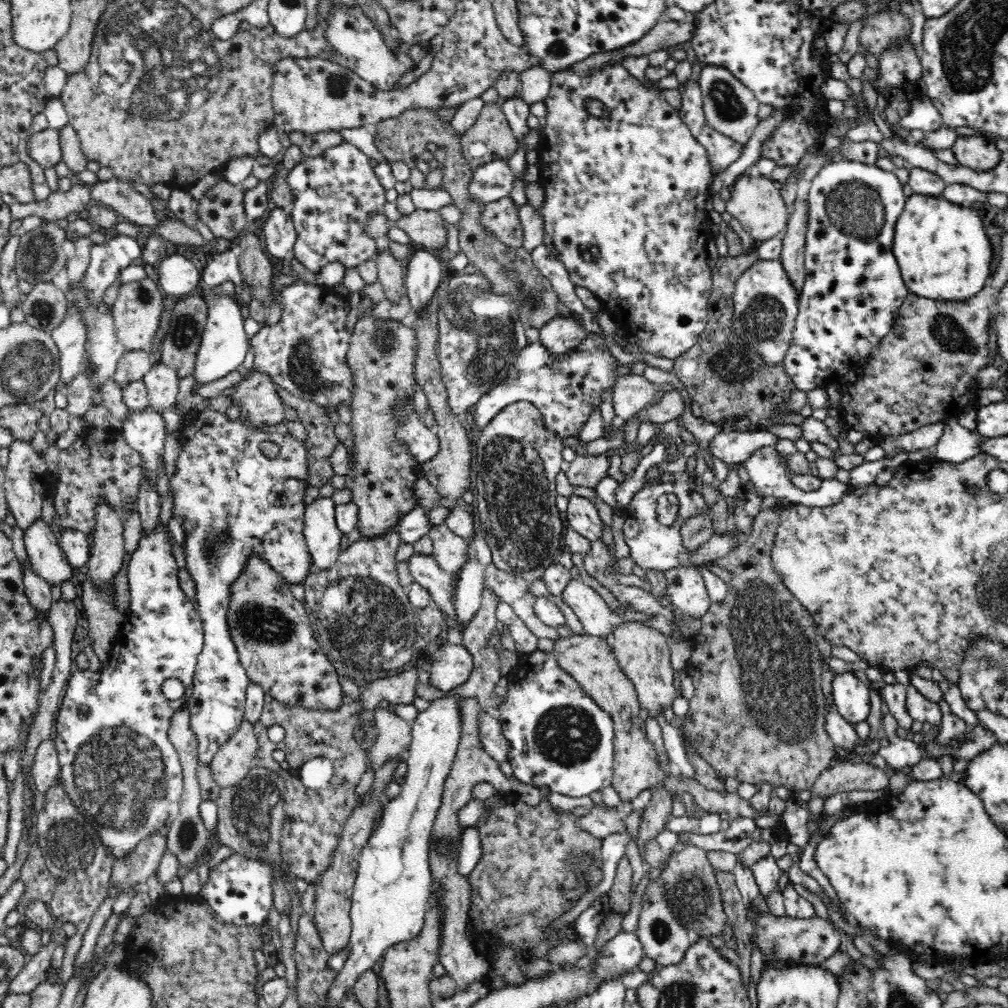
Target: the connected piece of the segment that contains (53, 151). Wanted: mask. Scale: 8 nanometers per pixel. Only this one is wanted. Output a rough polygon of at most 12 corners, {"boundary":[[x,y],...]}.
{"boundary":[[58,129],[30,134],[28,155],[45,169],[63,158]]}

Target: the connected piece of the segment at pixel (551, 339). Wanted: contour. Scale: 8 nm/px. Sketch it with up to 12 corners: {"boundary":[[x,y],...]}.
{"boundary":[[555,317],[540,328],[539,344],[552,359],[586,338],[574,318]]}

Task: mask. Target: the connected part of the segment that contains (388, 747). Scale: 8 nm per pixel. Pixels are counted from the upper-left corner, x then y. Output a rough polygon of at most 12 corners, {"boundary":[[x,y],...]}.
{"boundary":[[386,704],[374,709],[370,760],[378,770],[406,755],[412,725]]}

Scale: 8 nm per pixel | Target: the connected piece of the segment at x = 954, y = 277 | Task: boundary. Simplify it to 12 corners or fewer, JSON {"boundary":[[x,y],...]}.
{"boundary":[[913,193],[892,253],[906,289],[968,300],[992,274],[978,212]]}

